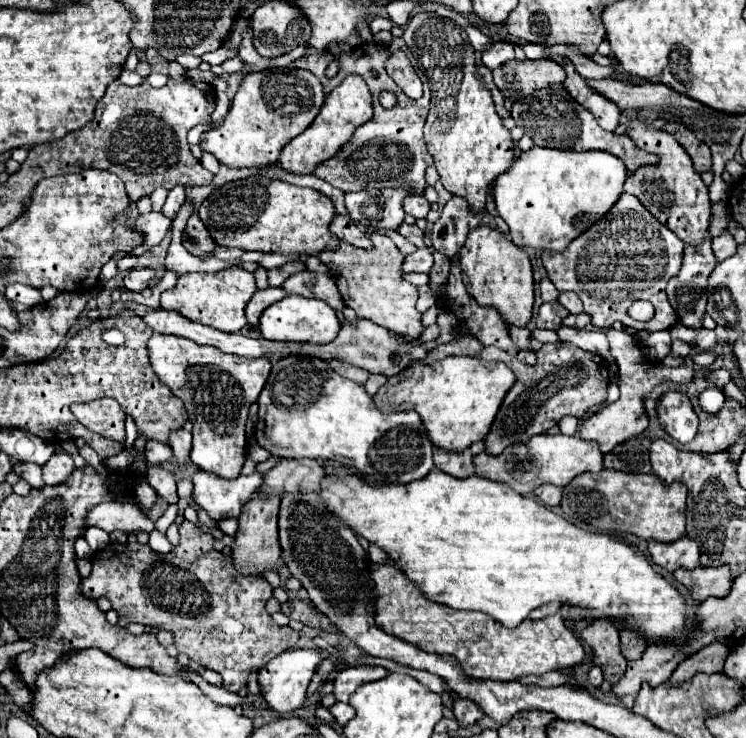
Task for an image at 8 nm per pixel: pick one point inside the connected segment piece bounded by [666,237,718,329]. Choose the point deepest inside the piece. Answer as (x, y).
(686, 290)

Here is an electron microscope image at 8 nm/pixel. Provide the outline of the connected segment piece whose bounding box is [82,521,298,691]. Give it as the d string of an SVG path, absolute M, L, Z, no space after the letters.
M184 521L180 525L180 537L180 545L166 555L154 553L148 545L140 543L110 543L94 555L90 577L82 579L82 593L92 601L108 597L112 609L118 613L120 627L142 623L146 627L170 631L180 653L188 655L196 663L202 663L206 669L218 671L224 677L224 687L228 691L238 691L248 683L248 675L254 669L262 669L272 657L292 649L298 641L298 633L290 627L276 625L266 613L264 603L272 597L270 583L260 577L240 575L234 569L232 559L212 547L212 535L200 531L194 523Z

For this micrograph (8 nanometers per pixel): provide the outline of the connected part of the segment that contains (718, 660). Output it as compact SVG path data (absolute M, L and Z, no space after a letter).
M716 641L708 647L704 647L702 651L698 651L694 657L682 661L670 679L680 683L680 681L688 681L690 677L694 677L700 671L702 673L720 673L724 669L724 661L726 661L728 653L730 653L730 647Z

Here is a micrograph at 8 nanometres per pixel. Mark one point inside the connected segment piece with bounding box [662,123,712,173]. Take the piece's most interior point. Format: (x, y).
(700, 154)

